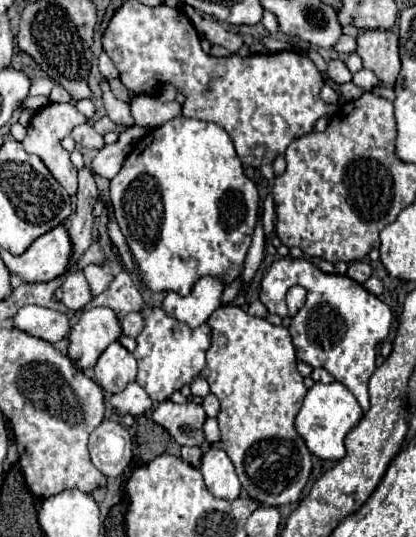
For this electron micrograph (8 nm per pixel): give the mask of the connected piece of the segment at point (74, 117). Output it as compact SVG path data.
M49 102L43 108L37 110L33 116L31 124L27 126L27 136L23 140L23 146L29 154L37 154L43 164L49 168L49 172L57 178L57 182L71 194L75 196L77 192L77 168L69 160L69 152L61 146L61 140L71 134L71 130L79 124L87 122L87 118L75 108L75 104L61 104L61 102Z

